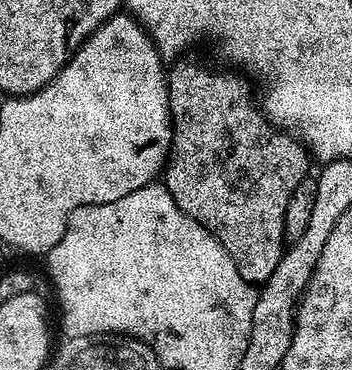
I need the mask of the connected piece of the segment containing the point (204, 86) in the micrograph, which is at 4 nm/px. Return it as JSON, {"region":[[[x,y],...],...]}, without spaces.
{"region":[[[190,57],[179,58],[171,66],[175,67],[168,71],[166,88],[174,135],[170,139],[170,153],[164,168],[164,186],[183,213],[196,220],[201,227],[207,227],[214,239],[224,245],[240,277],[249,283],[261,285],[272,277],[272,269],[280,261],[284,250],[284,213],[288,213],[292,193],[296,193],[296,189],[308,177],[309,171],[306,170],[312,164],[312,159],[293,134],[279,129],[266,118],[256,102],[255,88],[245,74],[233,70],[209,71],[186,58]]]}

